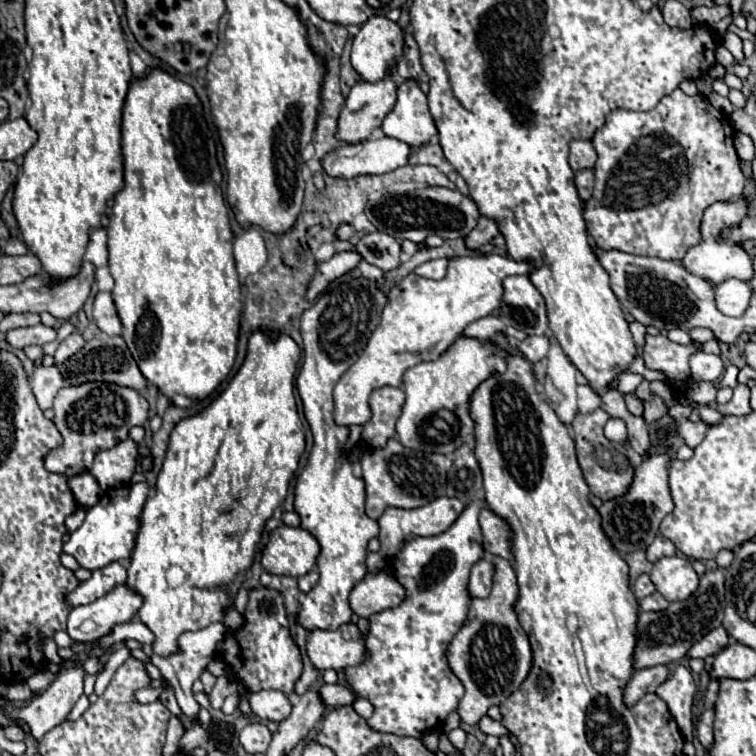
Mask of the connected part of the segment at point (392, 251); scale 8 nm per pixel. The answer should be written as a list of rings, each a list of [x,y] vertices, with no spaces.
[[[373,231],[363,235],[355,243],[355,251],[371,265],[383,269],[383,271],[393,271],[401,263],[401,245],[389,237],[387,233]]]

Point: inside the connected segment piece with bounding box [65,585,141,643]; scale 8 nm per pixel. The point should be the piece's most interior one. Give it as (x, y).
(86, 623)

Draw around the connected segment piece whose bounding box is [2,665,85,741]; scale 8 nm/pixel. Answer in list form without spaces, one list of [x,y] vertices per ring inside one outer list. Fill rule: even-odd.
[[[81,665],[61,669],[61,671],[55,675],[53,683],[51,683],[43,693],[31,697],[31,701],[29,701],[27,707],[15,709],[15,711],[11,712],[2,711],[2,713],[14,721],[21,720],[23,723],[27,723],[31,735],[33,735],[37,741],[41,741],[47,731],[51,731],[53,727],[61,725],[61,723],[65,721],[65,717],[69,715],[69,711],[73,709],[73,705],[77,703],[77,699],[83,695],[83,677],[85,677],[85,669],[83,669]]]

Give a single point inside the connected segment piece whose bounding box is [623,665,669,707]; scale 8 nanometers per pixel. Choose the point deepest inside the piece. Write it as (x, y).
(644, 681)

